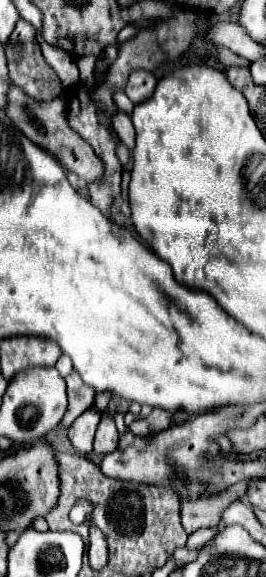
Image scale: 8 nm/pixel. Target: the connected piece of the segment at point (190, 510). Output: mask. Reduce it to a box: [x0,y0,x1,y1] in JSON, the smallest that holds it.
[181,481,247,533]

